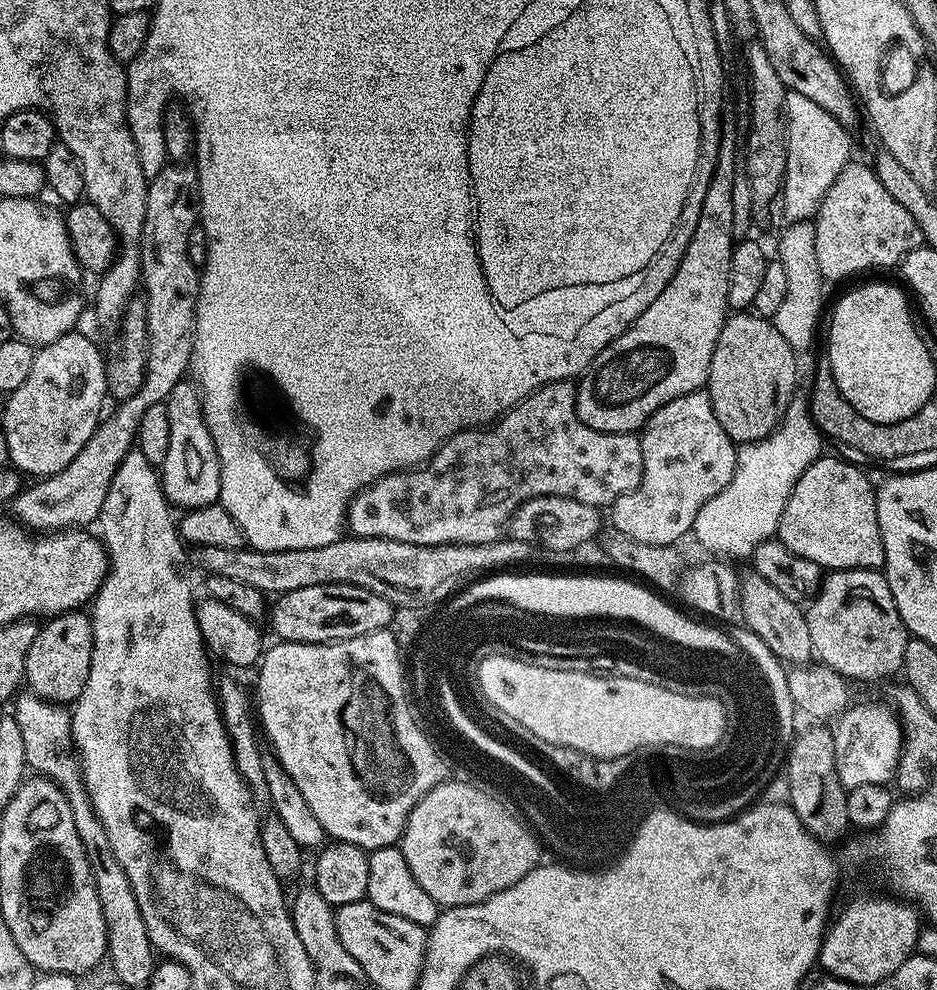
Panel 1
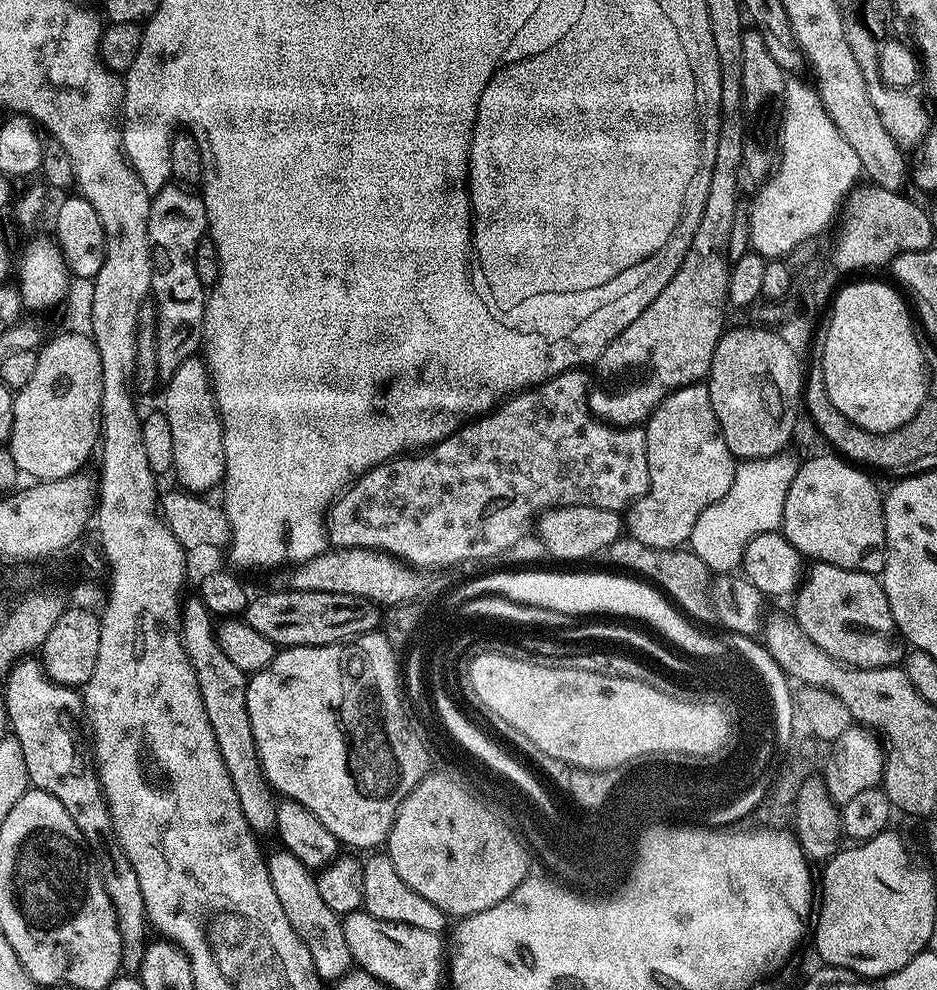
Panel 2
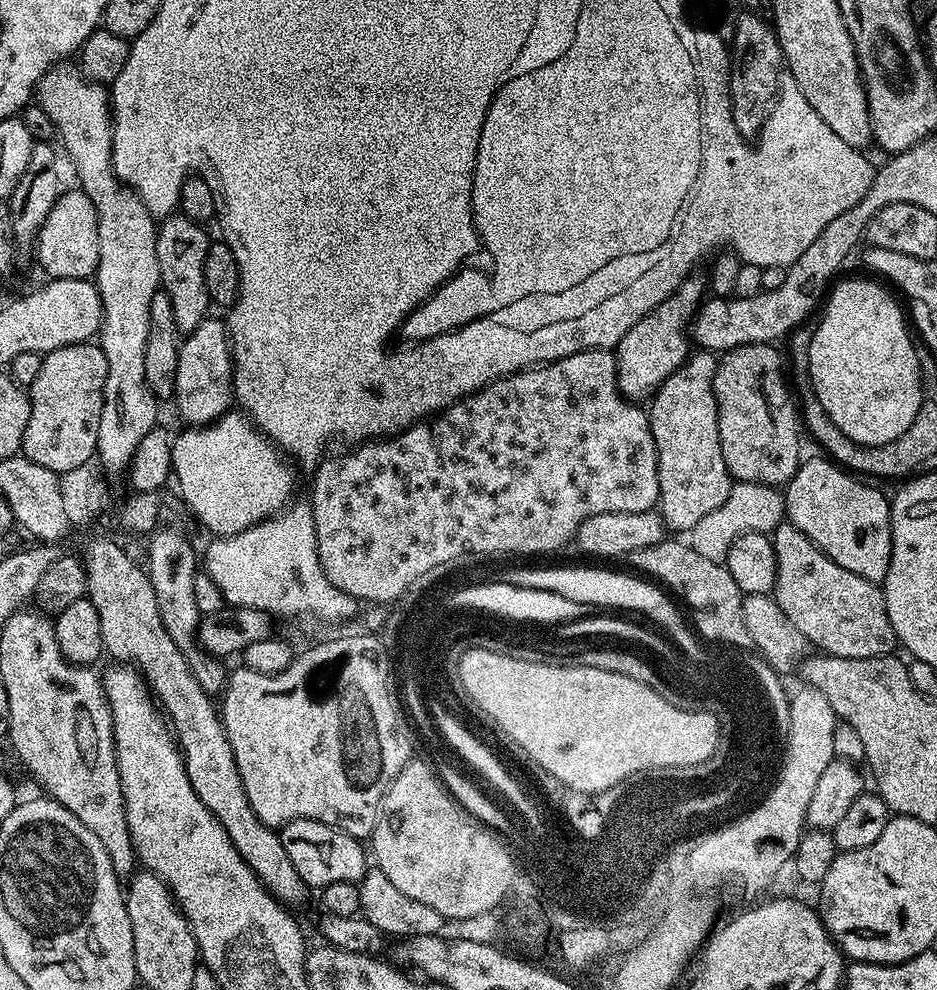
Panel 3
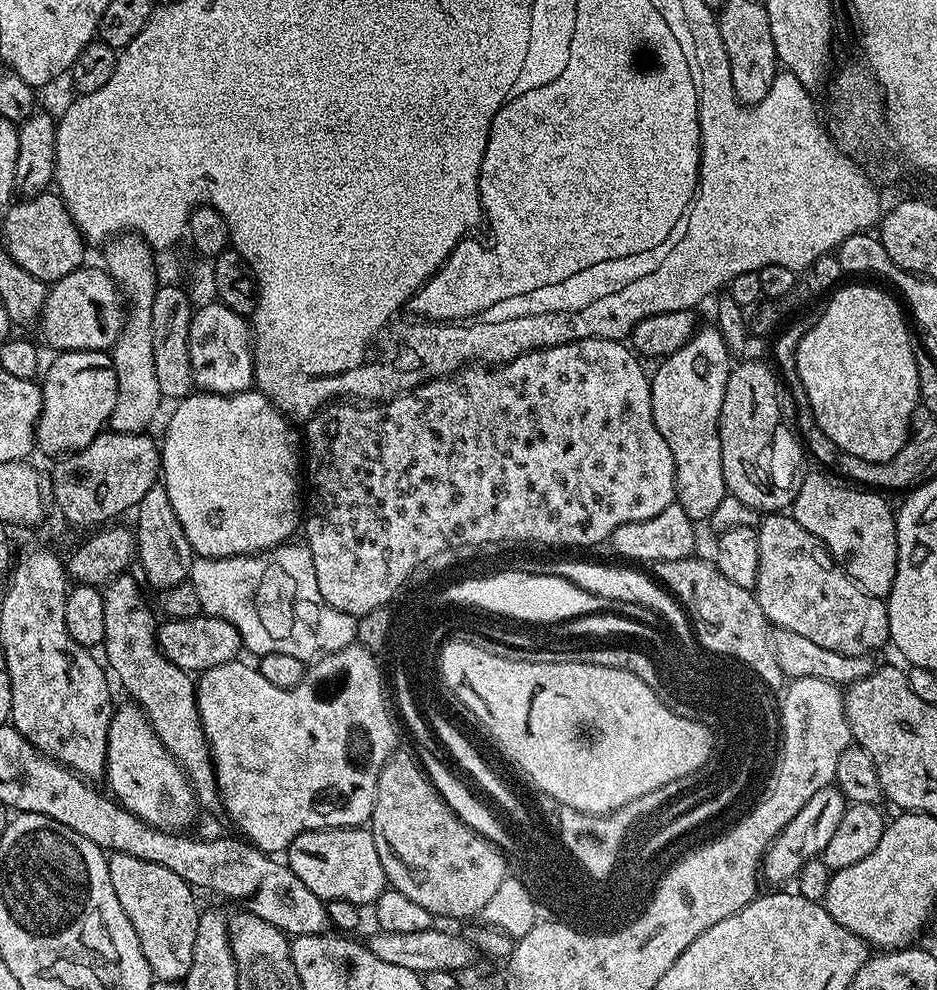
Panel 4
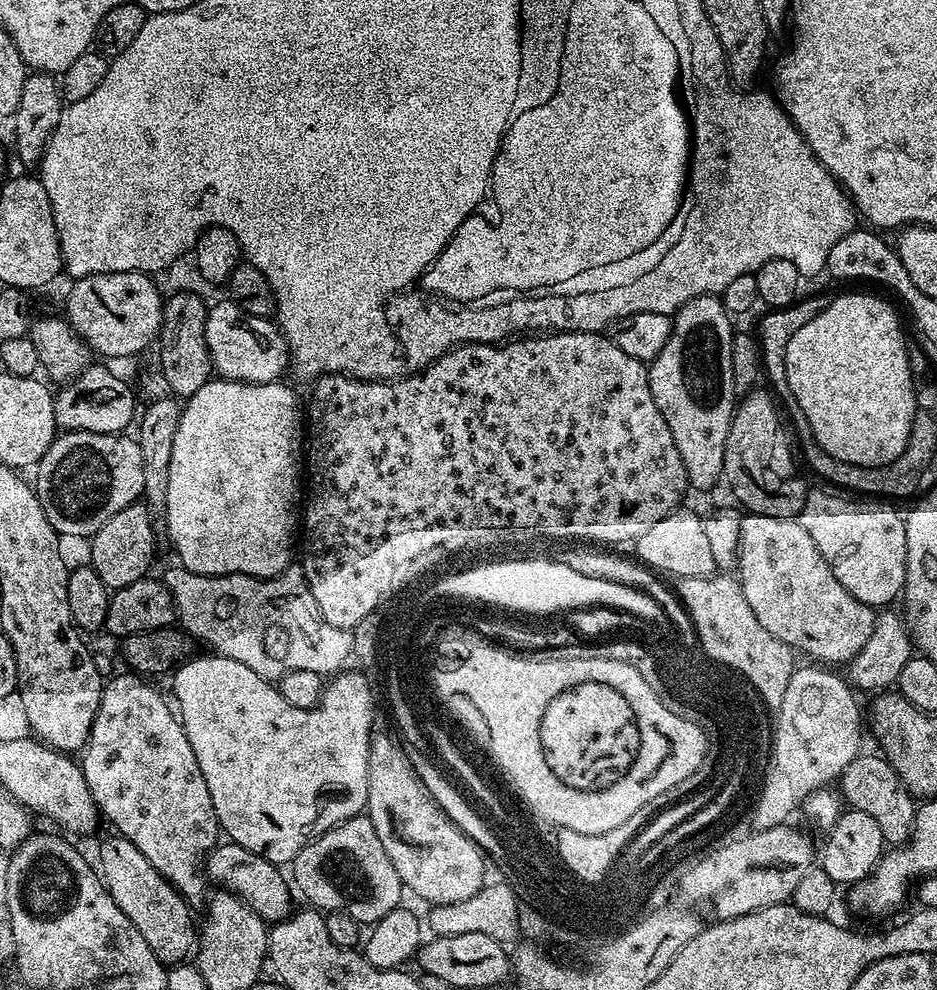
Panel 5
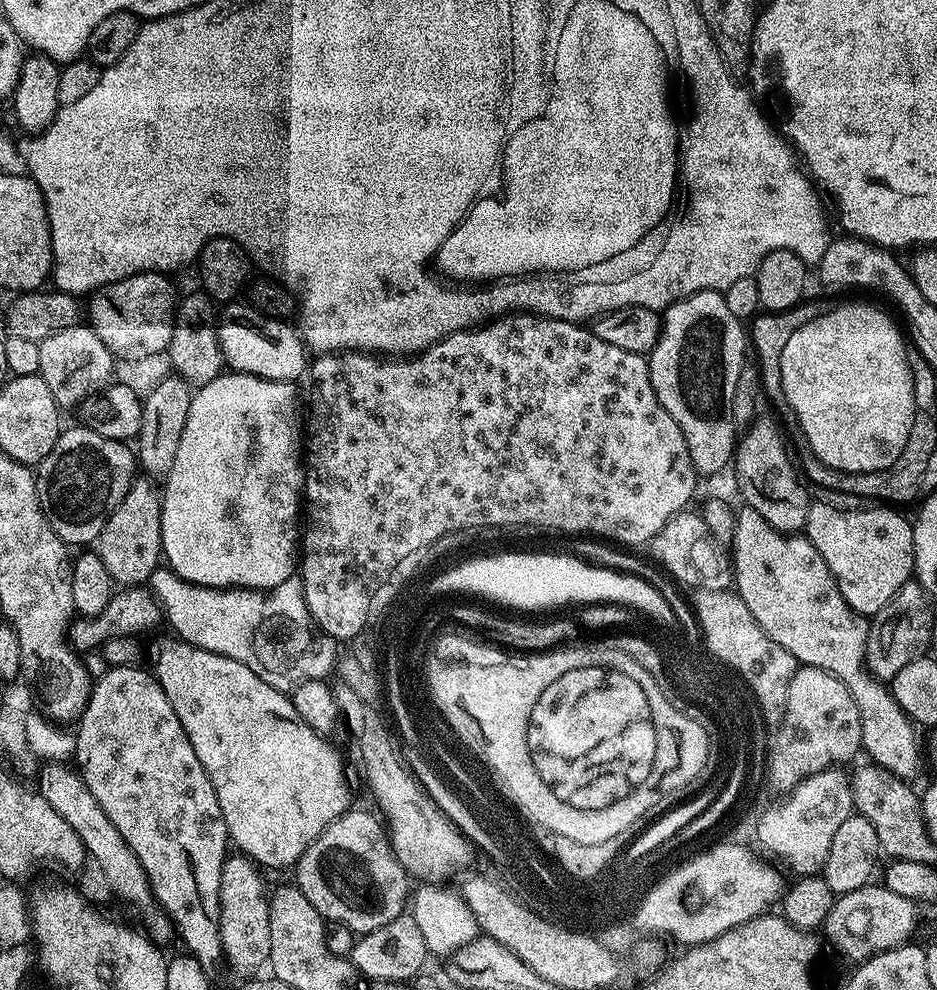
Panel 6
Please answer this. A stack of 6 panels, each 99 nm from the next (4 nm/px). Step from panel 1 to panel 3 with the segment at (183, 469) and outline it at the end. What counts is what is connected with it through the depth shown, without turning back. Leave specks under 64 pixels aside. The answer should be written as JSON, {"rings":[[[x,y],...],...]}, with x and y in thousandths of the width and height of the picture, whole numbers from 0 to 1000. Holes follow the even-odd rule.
{"rings":[[[220,321],[209,332],[200,336],[192,343],[192,357],[190,358],[190,378],[186,378],[186,409],[188,416],[201,430],[217,430],[227,428],[235,420],[240,420],[250,408],[248,394],[248,348],[243,345],[243,333],[238,322],[226,323]]]}

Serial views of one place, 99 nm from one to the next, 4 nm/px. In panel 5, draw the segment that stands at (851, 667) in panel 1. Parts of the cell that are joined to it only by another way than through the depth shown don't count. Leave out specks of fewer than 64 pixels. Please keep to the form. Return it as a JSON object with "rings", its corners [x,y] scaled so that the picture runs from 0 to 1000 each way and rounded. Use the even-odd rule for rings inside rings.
{"rings":[[[795,520],[790,544],[788,585],[792,600],[796,600],[796,608],[800,608],[800,616],[805,616],[809,628],[813,628],[813,632],[818,632],[826,644],[843,652],[847,657],[854,658],[855,655],[876,672],[904,672],[920,657],[920,653],[924,653],[924,644],[933,640],[936,619],[932,611],[916,608],[916,604],[907,600],[907,596],[899,592],[894,584],[890,584],[888,571],[882,568],[877,556],[869,552],[869,543],[864,543],[860,531],[856,531],[853,524]]]}

